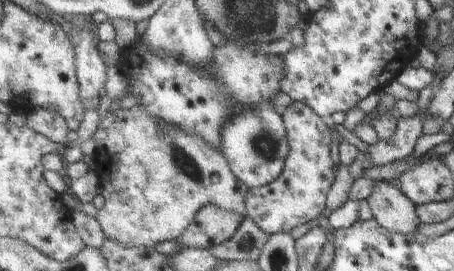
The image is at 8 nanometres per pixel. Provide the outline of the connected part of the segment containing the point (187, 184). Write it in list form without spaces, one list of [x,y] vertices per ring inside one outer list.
[[[134,106],[129,110],[107,112],[93,134],[93,139],[96,163],[107,168],[110,173],[109,182],[101,182],[104,207],[95,216],[106,238],[127,248],[155,250],[155,246],[161,242],[181,238],[198,216],[199,210],[205,206],[216,205],[246,216],[246,195],[251,189],[231,171],[227,158],[220,150],[200,135],[169,125],[152,116],[146,109]]]

